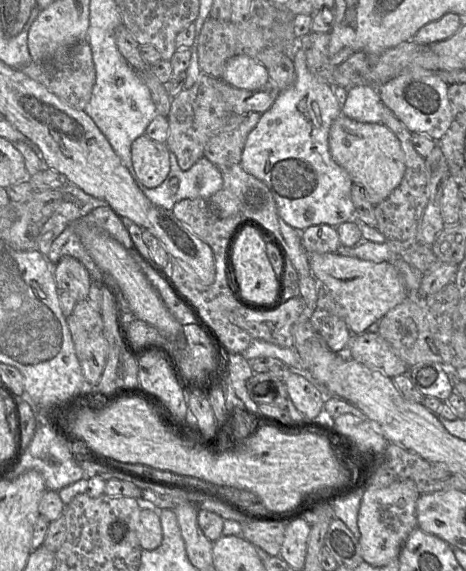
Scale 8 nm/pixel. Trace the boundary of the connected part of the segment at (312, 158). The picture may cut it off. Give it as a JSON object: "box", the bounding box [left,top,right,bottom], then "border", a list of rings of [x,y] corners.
{"box":[240,48,354,232],"border":[[[301,48],[297,49],[292,61],[296,78],[289,87],[279,91],[273,105],[261,114],[257,125],[248,134],[240,166],[267,186],[272,193],[279,216],[298,232],[319,224],[336,228],[354,217],[350,195],[353,182],[348,173],[333,160],[328,146],[330,126],[341,114],[341,106],[332,91],[332,86],[322,77],[317,77],[309,71],[305,53]]]}

